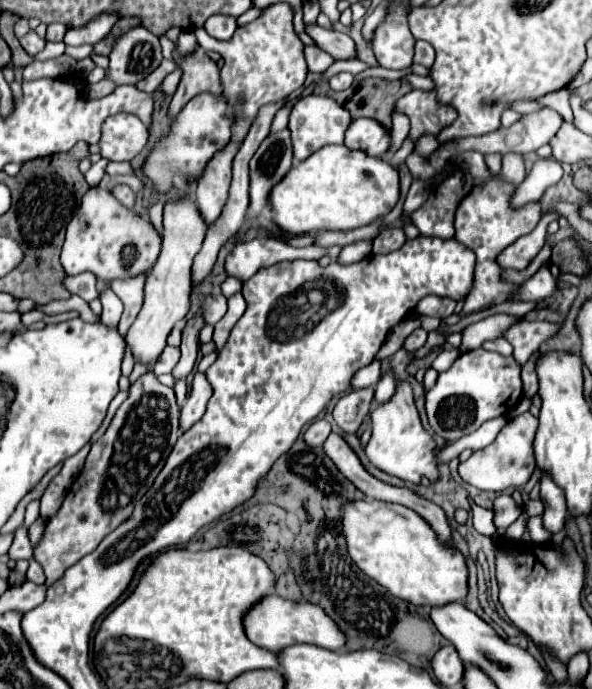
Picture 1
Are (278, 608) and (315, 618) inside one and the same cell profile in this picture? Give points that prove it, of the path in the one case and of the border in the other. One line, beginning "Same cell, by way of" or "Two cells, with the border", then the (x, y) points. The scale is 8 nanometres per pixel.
Same cell, by way of (315, 616)

